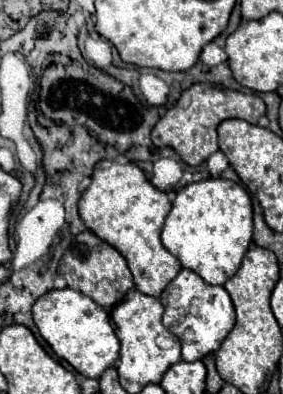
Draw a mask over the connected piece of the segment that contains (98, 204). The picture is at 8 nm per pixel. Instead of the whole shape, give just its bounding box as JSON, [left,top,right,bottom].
[79,159,181,297]

